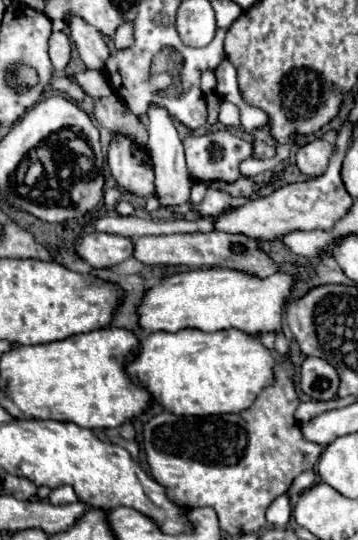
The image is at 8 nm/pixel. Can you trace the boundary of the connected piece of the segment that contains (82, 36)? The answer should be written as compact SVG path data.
M71 16L67 22L71 26L71 38L73 38L85 66L95 68L95 70L103 70L105 60L109 60L109 56L111 56L109 46L103 40L103 34L97 32L93 26L85 24L81 18Z

